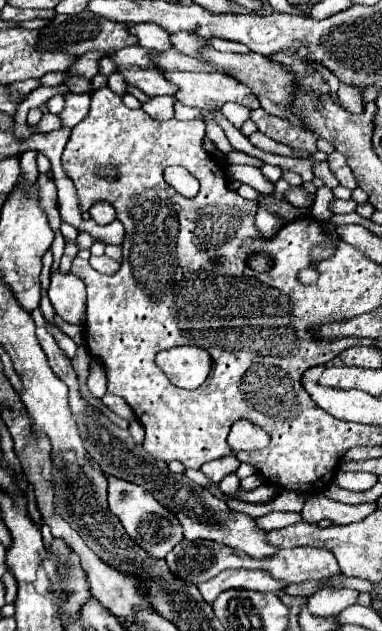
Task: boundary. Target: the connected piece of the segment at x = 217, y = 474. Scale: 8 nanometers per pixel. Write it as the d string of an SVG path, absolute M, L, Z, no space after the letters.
M221 457L221 459L215 459L211 463L205 463L201 465L201 471L213 481L213 483L219 483L221 479L225 479L227 475L235 473L239 467L239 461L235 457Z

